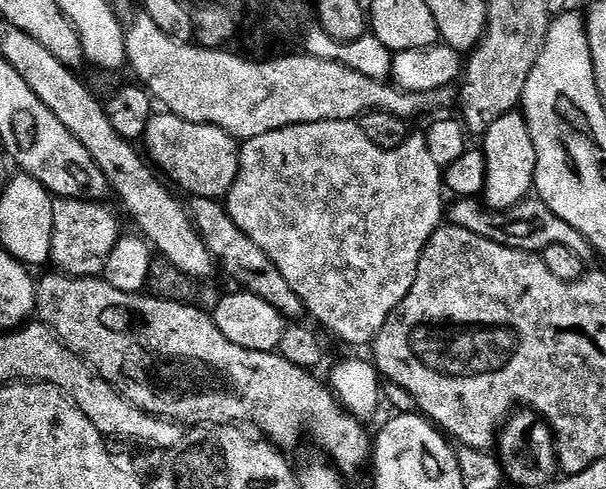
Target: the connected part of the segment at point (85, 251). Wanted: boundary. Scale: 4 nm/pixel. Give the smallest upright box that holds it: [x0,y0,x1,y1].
[49,198,120,278]

